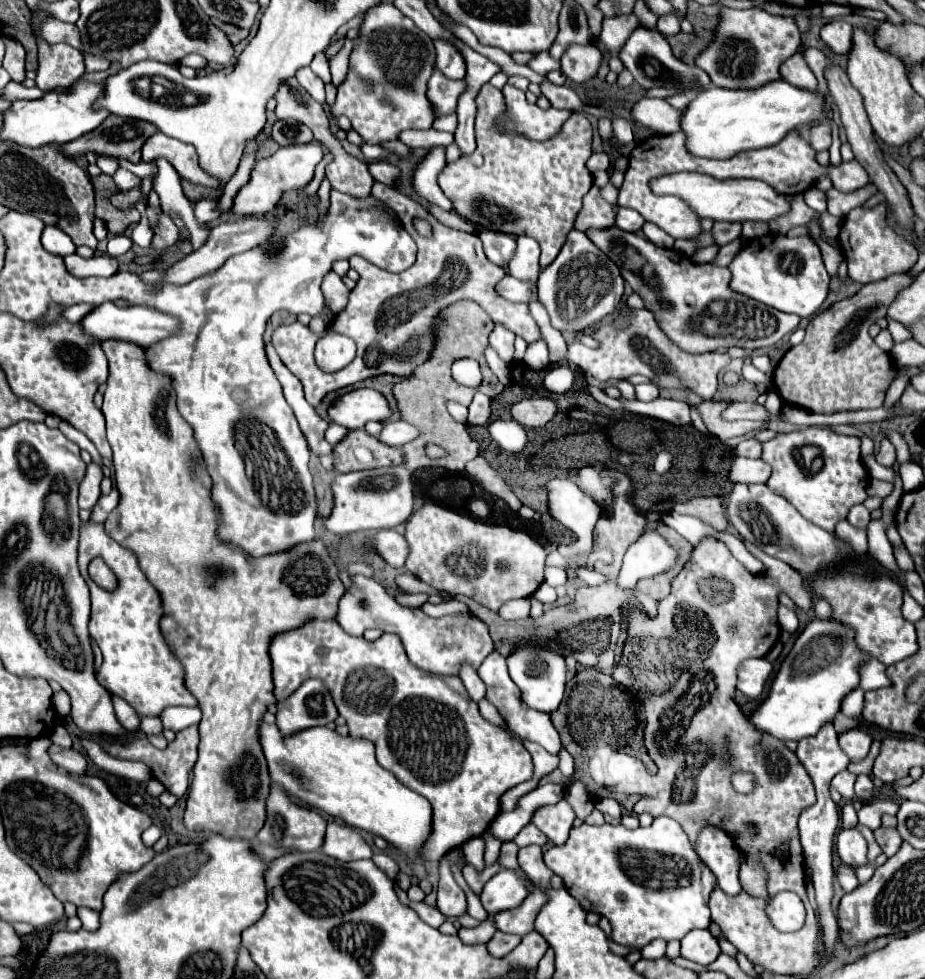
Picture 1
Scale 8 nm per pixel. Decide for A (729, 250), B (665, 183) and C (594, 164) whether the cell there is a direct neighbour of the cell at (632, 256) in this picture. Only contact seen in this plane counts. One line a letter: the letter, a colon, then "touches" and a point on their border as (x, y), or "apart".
A: touches (720, 265)
B: apart
C: apart

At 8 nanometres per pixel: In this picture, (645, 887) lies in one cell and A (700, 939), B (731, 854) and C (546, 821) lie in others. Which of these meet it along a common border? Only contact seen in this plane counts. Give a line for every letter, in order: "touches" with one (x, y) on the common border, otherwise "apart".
A: touches (693, 929)
B: touches (707, 866)
C: touches (566, 840)

